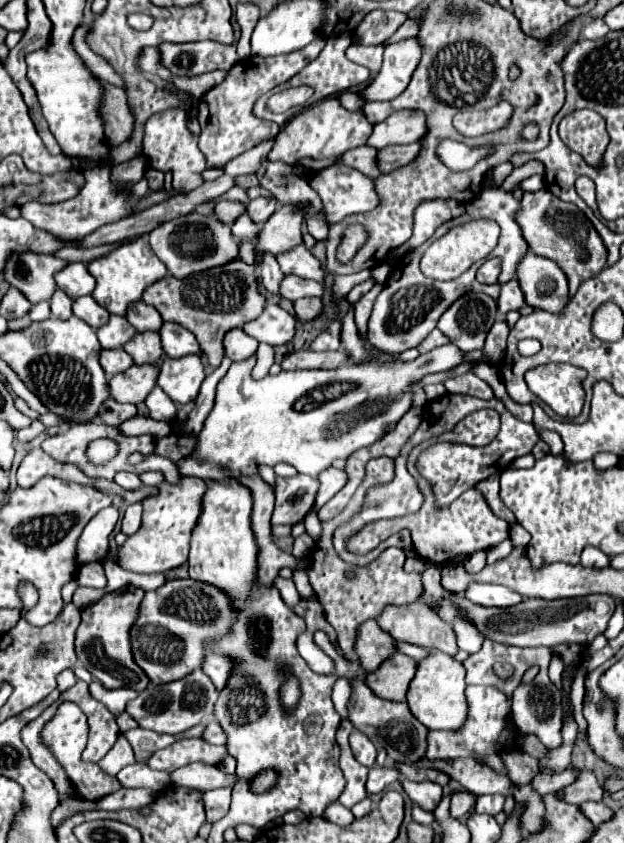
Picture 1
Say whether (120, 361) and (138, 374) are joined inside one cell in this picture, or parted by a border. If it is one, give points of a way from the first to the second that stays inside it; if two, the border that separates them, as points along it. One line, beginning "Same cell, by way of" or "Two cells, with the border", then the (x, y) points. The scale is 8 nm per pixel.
Two cells, with the border (109, 379), (113, 378), (114, 376), (117, 376), (119, 373), (124, 373), (125, 371), (128, 371), (134, 364)

